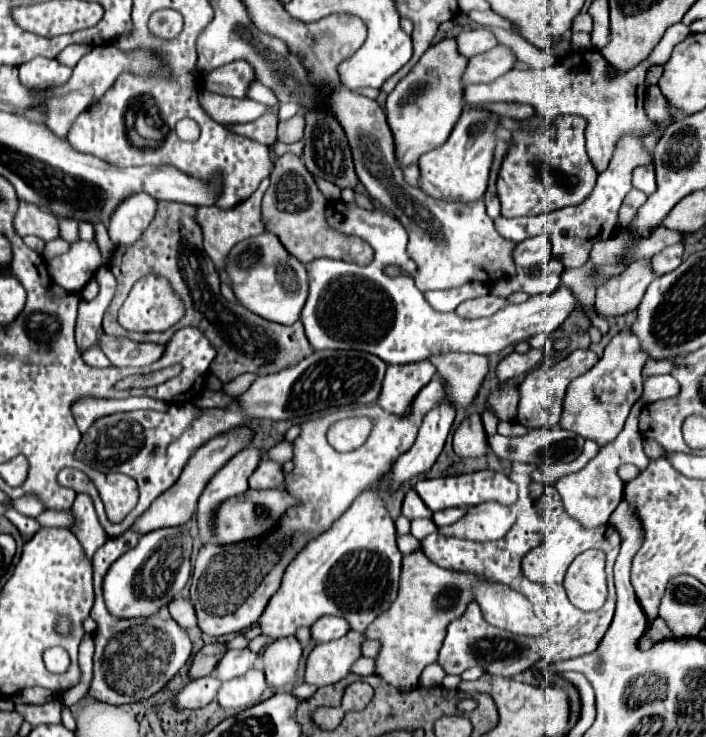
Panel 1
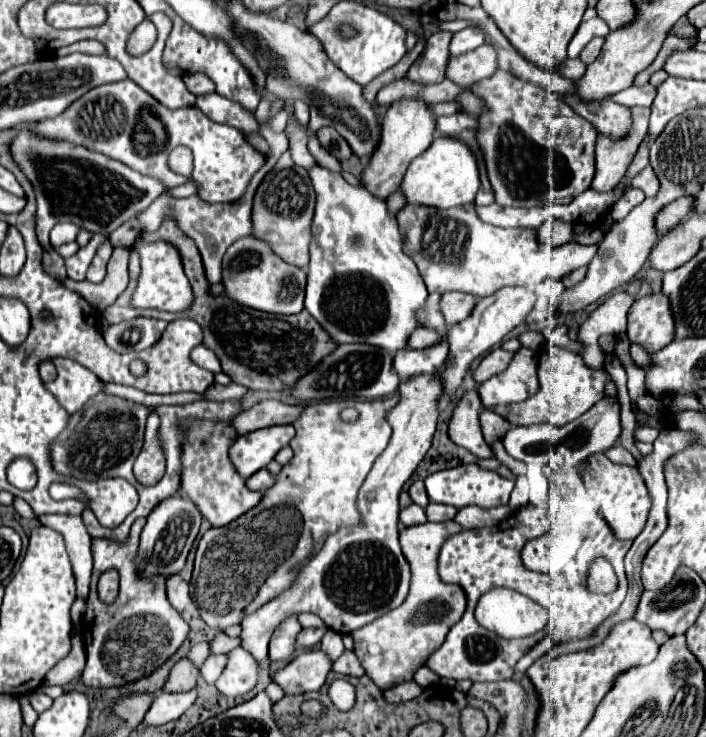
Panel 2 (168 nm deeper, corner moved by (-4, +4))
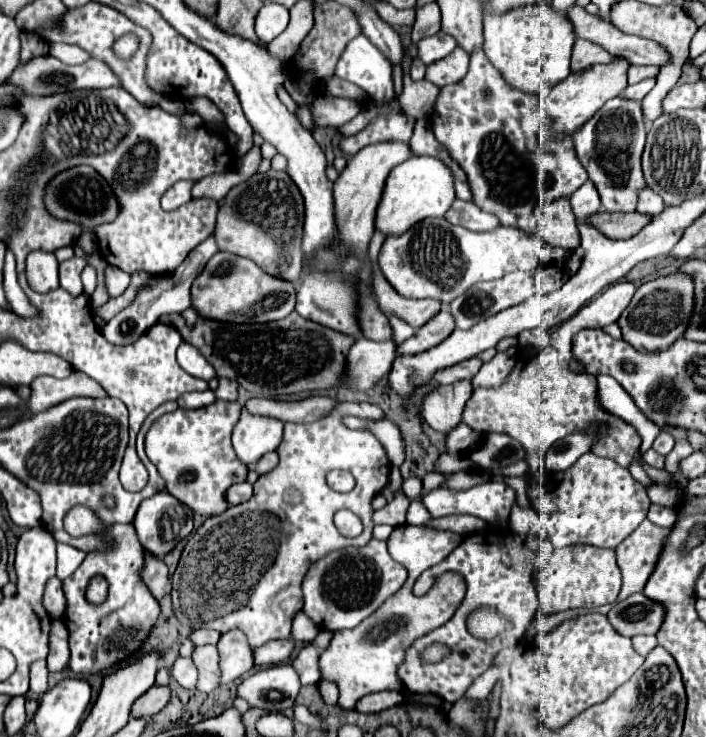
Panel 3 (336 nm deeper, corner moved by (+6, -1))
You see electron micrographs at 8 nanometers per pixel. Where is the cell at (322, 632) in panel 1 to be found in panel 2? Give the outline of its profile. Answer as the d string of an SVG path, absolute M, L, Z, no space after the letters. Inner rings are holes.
M308 628L308 630L302 630L298 634L298 644L304 646L304 648L314 648L320 642L320 638L326 634L326 630L328 628Z

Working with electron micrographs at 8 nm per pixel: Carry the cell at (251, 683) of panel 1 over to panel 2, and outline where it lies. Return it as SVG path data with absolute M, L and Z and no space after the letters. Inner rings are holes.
M234 648L228 652L228 666L220 680L216 682L218 692L224 696L244 696L258 684L258 664L250 652L244 648Z

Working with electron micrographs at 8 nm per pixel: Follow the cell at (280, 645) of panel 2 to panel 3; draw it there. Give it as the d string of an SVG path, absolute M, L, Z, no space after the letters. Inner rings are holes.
M338 403L338 407L330 415L314 423L286 423L284 439L278 447L280 461L272 471L258 477L258 481L254 483L252 499L242 505L228 507L218 517L208 517L204 525L186 541L174 583L174 589L178 591L180 599L182 615L178 619L182 625L188 625L192 629L216 629L220 633L240 629L252 647L260 647L270 639L290 639L292 619L304 603L300 583L308 567L336 549L364 547L372 539L374 509L370 501L386 487L390 475L390 461L386 457L384 447L370 431L352 431L344 427L344 415L358 415L362 419L384 417L382 409L372 403ZM328 469L350 471L356 479L356 487L348 493L338 493L330 489L326 483ZM340 509L350 509L362 519L362 535L358 535L356 539L348 539L338 533L334 525L334 513Z

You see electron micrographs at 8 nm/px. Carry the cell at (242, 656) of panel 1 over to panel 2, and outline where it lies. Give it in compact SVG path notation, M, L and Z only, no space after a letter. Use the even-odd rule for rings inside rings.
M212 654L212 656L208 656L208 660L200 666L202 680L208 682L208 684L214 684L220 678L220 674L224 672L226 662L228 662L226 654Z

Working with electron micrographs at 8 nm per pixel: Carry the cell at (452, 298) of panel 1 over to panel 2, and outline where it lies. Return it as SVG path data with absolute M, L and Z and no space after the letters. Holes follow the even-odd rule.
M440 292L430 294L426 314L424 314L424 322L428 322L428 328L434 328L434 330L446 330L444 328L446 326L444 316L442 316L442 310L440 310L440 298L442 298Z

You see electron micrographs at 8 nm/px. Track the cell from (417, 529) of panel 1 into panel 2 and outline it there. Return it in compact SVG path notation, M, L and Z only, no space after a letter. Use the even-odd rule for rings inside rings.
M412 504L400 512L400 522L404 522L404 526L418 526L418 524L426 524L428 520L426 520L426 512L420 506Z

